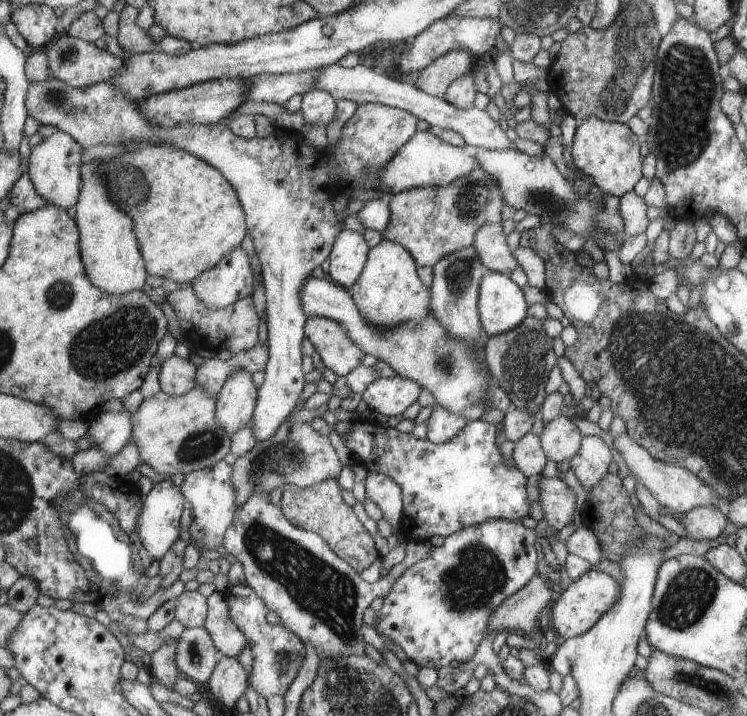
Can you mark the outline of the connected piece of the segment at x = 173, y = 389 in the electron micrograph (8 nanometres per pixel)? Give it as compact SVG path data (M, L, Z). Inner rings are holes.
M170 356L158 372L161 392L166 392L169 396L186 395L198 384L197 370L198 366L192 364L189 359Z

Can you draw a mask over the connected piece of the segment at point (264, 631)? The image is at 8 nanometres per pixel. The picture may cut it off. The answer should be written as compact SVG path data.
M245 583L231 586L223 592L228 604L228 614L232 623L250 640L250 647L254 654L253 669L248 676L249 687L254 688L259 696L267 699L269 696L286 695L289 686L294 682L298 671L306 656L306 645L286 626L278 626L267 621L269 607L265 600Z

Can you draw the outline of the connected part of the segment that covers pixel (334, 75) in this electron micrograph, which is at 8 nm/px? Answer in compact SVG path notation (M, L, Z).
M332 64L322 67L320 76L316 76L316 82L312 88L320 88L334 99L344 99L362 103L379 103L390 107L397 107L400 110L410 111L410 114L424 120L428 125L436 126L440 130L452 130L462 138L468 146L484 148L484 150L518 150L514 140L508 138L506 127L501 122L496 122L484 110L473 108L456 108L448 104L444 98L430 96L422 90L418 90L410 83L400 82L386 76L380 70L357 65L355 68L342 68L340 64Z

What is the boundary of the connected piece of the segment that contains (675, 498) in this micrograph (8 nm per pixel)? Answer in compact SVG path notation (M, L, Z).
M622 432L617 438L613 437L613 446L628 466L631 476L638 479L660 505L670 508L672 513L684 514L698 506L714 506L722 509L726 514L730 512L731 502L716 496L706 482L702 482L698 476L686 468L655 460L628 432Z

